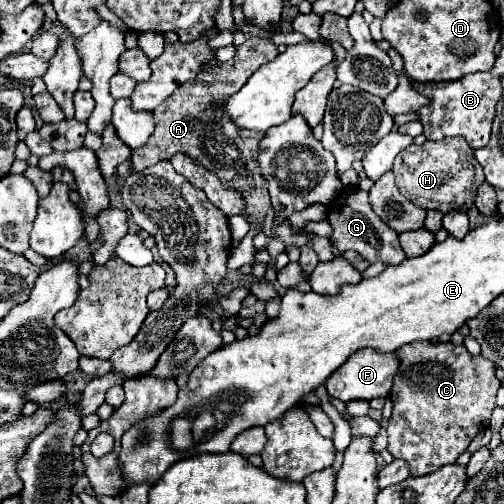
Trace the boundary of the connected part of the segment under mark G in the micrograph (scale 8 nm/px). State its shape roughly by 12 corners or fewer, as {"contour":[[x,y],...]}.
{"contour":[[346,188],[330,206],[330,240],[370,264],[406,260],[368,192]]}

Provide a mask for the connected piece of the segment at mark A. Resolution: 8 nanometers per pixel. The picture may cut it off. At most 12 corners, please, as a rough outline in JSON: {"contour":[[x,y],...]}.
{"contour":[[252,36],[154,110],[134,170],[186,152],[248,202],[262,226],[264,132],[236,130],[224,98],[278,50]]}

